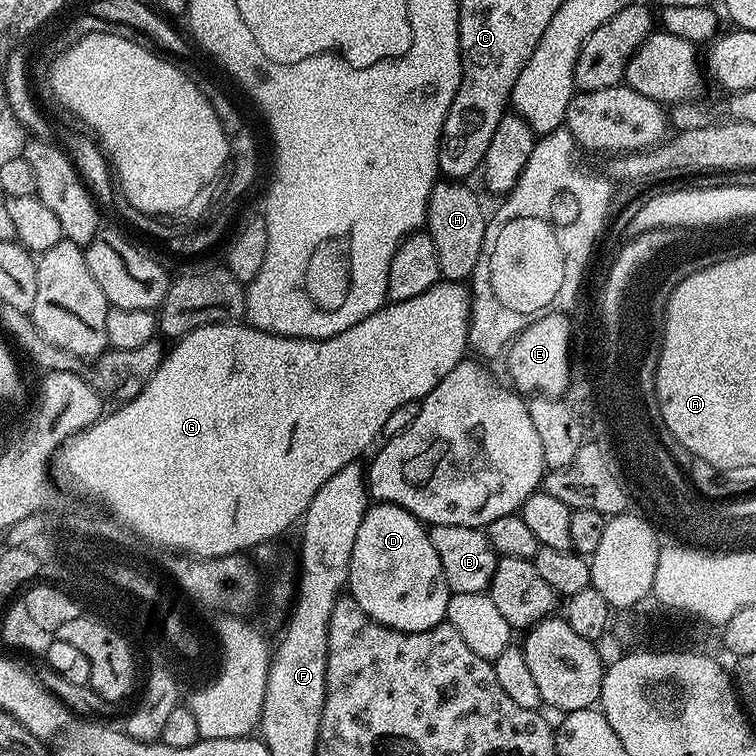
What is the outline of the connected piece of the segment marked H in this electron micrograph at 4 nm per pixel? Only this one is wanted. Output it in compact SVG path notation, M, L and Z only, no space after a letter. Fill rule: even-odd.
M440 178L433 183L428 199L428 214L426 217L426 231L429 238L434 242L434 250L438 250L438 266L440 275L446 280L455 280L464 282L472 275L475 270L480 256L485 255L484 249L484 220L486 224L486 212L480 205L480 200L471 192L470 189L464 188L463 183L453 182L447 178Z

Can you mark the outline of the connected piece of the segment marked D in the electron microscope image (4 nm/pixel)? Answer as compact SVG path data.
M373 503L358 526L358 538L354 538L354 554L350 558L350 574L346 585L354 602L374 622L399 632L421 632L445 623L448 615L450 589L442 562L438 562L438 550L428 537L429 529L424 521L410 514L402 506Z

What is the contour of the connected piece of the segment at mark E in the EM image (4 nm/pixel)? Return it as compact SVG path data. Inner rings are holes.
M552 310L521 328L507 345L508 376L511 387L521 394L539 394L560 398L564 369L569 365L574 324L563 311Z

